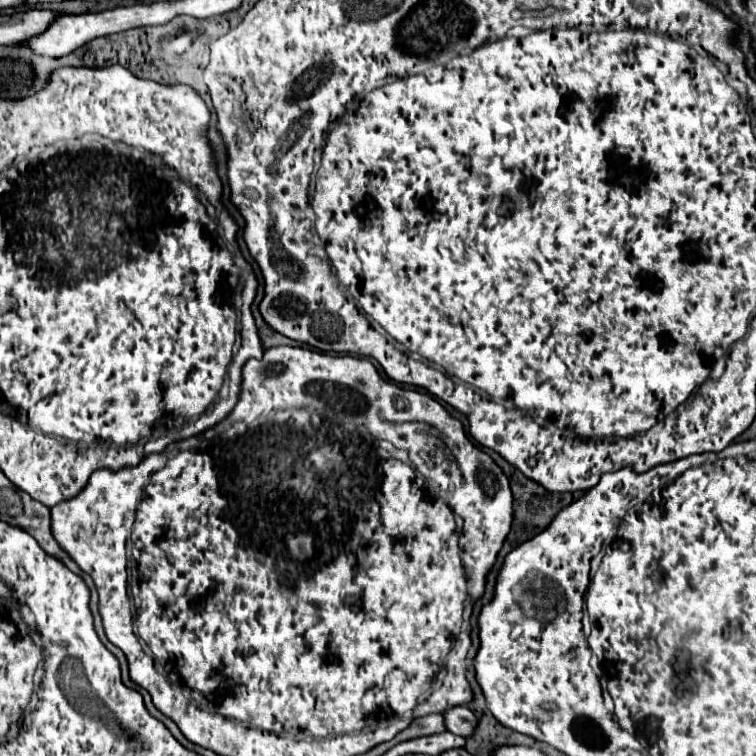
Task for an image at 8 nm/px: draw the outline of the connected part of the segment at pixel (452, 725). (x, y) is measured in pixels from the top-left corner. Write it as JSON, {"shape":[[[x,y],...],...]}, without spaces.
{"shape":[[[458,706],[458,708],[448,708],[446,712],[442,712],[444,722],[446,722],[446,730],[458,734],[458,736],[470,736],[474,726],[476,726],[476,716],[466,708],[466,706]]]}

